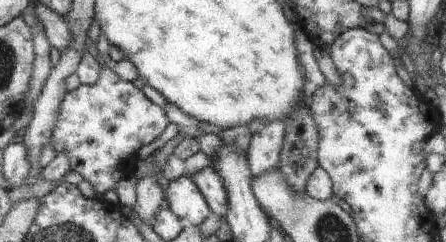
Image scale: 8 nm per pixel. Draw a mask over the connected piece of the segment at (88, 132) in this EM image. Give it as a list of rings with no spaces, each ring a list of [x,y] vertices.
[[[107,67],[102,70],[100,80],[94,86],[80,85],[73,91],[68,91],[60,116],[53,134],[54,150],[56,152],[68,152],[70,156],[71,170],[78,172],[88,180],[97,193],[105,195],[113,191],[114,186],[128,174],[124,172],[134,162],[134,154],[151,142],[160,144],[167,135],[167,126],[170,124],[166,112],[144,96],[142,90],[130,82],[126,82],[116,75],[113,68]]]

